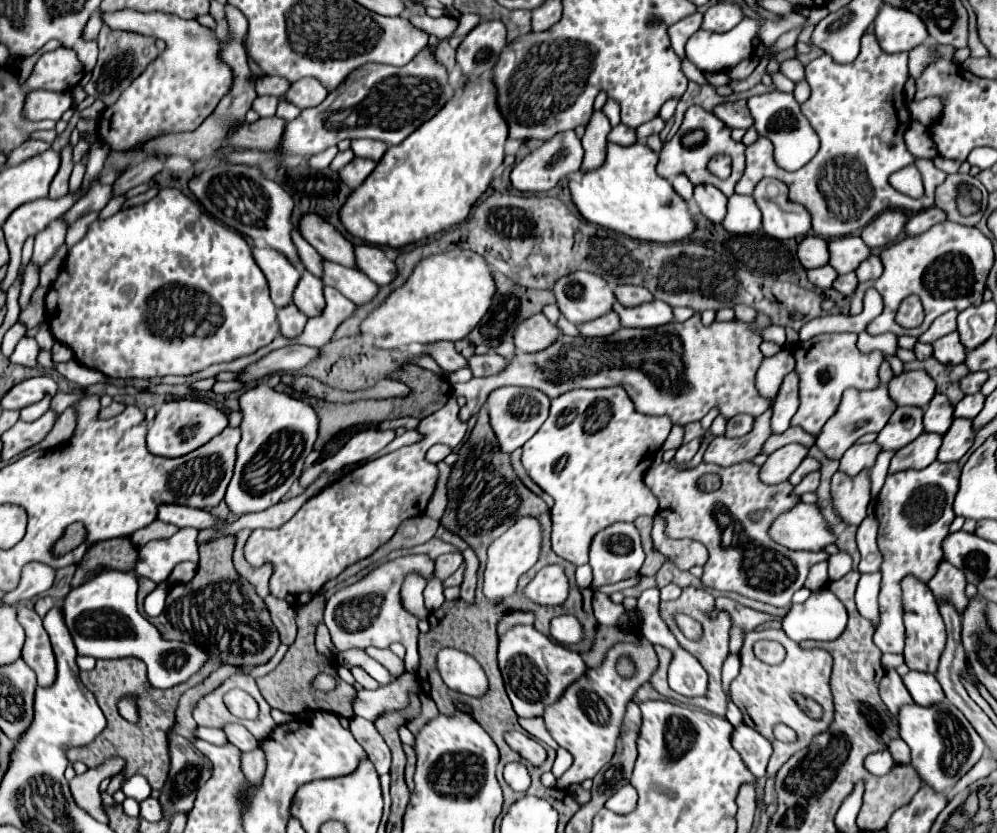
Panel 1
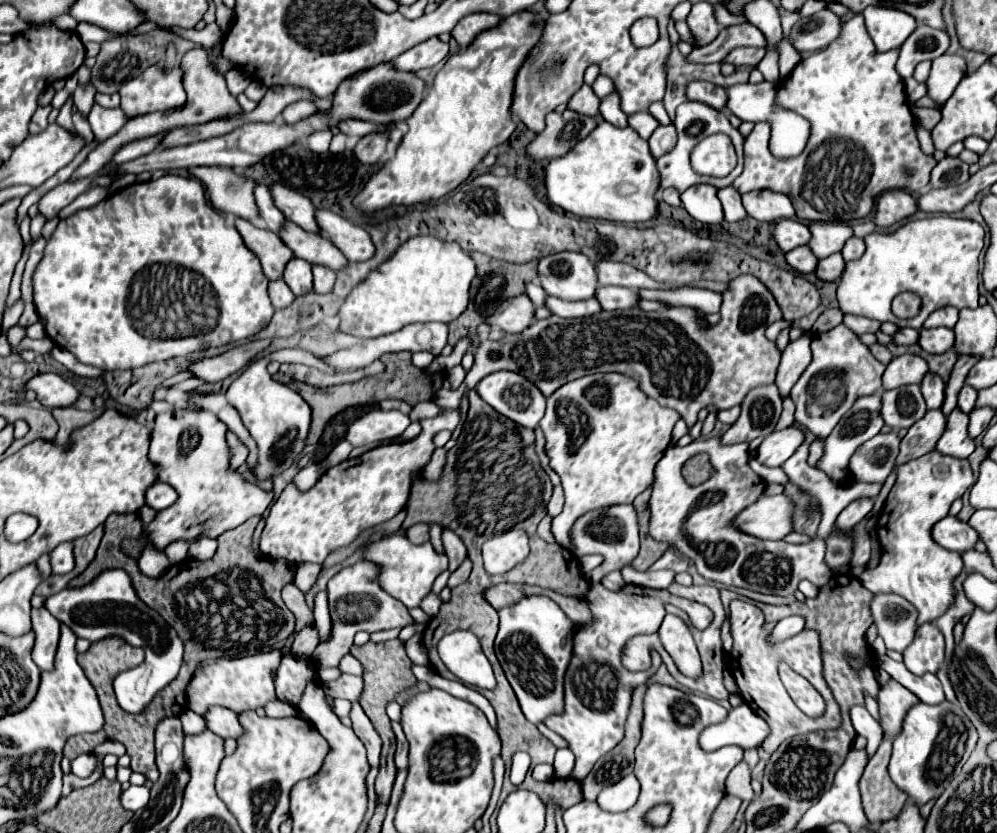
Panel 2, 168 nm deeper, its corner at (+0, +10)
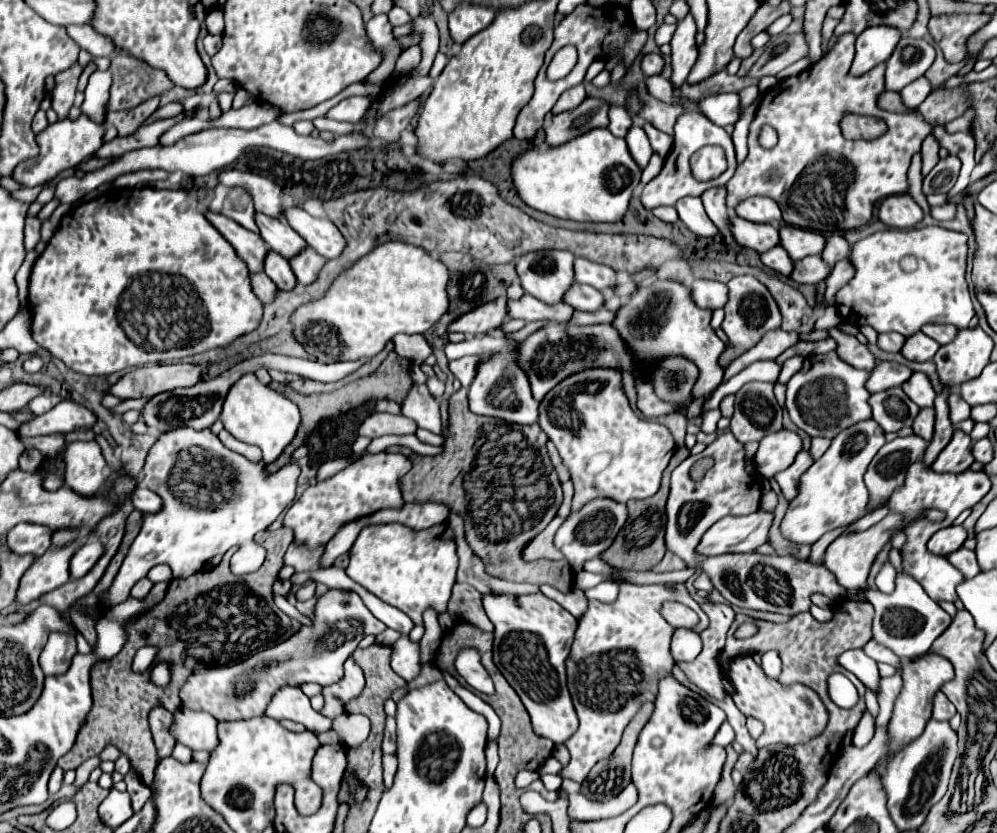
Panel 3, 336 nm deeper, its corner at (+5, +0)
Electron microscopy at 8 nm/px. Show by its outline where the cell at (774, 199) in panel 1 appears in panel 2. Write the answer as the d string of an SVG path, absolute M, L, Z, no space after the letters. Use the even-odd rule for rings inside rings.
M754 190L742 194L742 202L746 206L746 212L756 218L758 222L776 224L784 218L796 218L796 210L786 194L772 192L772 190Z

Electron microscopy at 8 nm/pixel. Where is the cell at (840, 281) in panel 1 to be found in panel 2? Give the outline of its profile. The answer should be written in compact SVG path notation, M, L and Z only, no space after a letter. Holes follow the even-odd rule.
M832 254L832 256L818 262L816 276L820 280L840 280L844 268L846 268L846 262L844 262L842 254Z

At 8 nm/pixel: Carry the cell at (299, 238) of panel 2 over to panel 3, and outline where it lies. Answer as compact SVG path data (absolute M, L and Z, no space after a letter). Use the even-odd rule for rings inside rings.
M255 212L255 222L259 228L259 236L267 242L267 246L279 252L283 258L291 258L305 248L305 240L291 230L291 226L283 218L269 218L267 214Z

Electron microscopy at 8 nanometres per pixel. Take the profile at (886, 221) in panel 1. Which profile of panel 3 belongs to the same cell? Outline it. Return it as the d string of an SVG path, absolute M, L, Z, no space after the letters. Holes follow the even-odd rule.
M899 194L883 200L879 218L893 228L913 228L923 220L923 210L909 194Z

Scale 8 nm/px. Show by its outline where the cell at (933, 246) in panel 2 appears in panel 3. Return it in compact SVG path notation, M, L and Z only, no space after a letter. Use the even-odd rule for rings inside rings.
M941 226L915 230L875 232L853 246L855 276L837 292L837 312L853 326L869 324L877 332L899 332L905 338L917 334L923 324L941 322L967 328L975 316L965 282L967 236ZM911 256L915 268L905 270L903 258Z

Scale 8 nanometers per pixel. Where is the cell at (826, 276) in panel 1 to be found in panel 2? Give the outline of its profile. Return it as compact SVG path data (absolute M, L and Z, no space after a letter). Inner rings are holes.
M800 246L786 254L786 262L800 274L812 274L818 264L818 258L814 256L814 252L810 252L808 246Z

